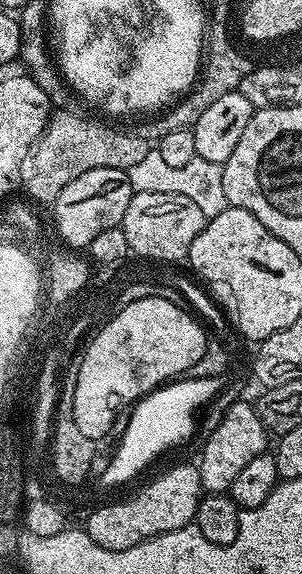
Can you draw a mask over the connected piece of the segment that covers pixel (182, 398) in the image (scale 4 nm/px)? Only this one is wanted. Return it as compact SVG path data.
M182 383L182 387L171 387L170 391L162 391L162 395L154 395L150 403L142 403L142 411L138 411L134 423L130 423L130 432L124 433L119 441L113 464L108 465L100 477L106 483L126 483L136 478L161 451L176 446L182 435L193 433L193 411L218 394L218 383Z

